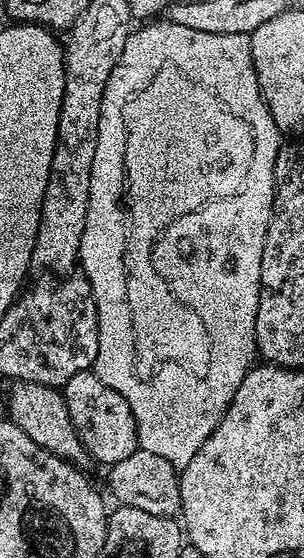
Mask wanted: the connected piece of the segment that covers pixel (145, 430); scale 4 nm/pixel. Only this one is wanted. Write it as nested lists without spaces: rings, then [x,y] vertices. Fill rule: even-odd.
[[[156,19],[141,25],[144,25],[141,29],[136,27],[129,33],[122,53],[160,53],[160,61],[156,61],[156,65],[148,65],[144,81],[128,89],[128,97],[124,97],[124,105],[120,105],[120,109],[112,109],[112,121],[116,121],[116,125],[112,125],[112,141],[116,141],[116,169],[90,167],[90,199],[86,211],[86,231],[82,231],[80,240],[78,265],[83,277],[90,283],[98,315],[98,355],[93,372],[104,385],[118,391],[126,403],[130,403],[130,411],[134,411],[136,420],[139,448],[159,455],[161,459],[168,459],[174,466],[183,467],[194,459],[194,455],[198,455],[198,447],[210,439],[226,415],[242,379],[246,379],[248,370],[253,368],[258,357],[256,316],[260,302],[262,247],[272,222],[272,204],[276,194],[275,168],[268,166],[267,169],[260,165],[260,153],[268,163],[275,162],[280,154],[282,134],[260,90],[249,34],[210,35],[206,31],[193,31],[191,27],[178,27],[178,23],[167,19]],[[230,103],[242,115],[228,117],[224,111]]]

